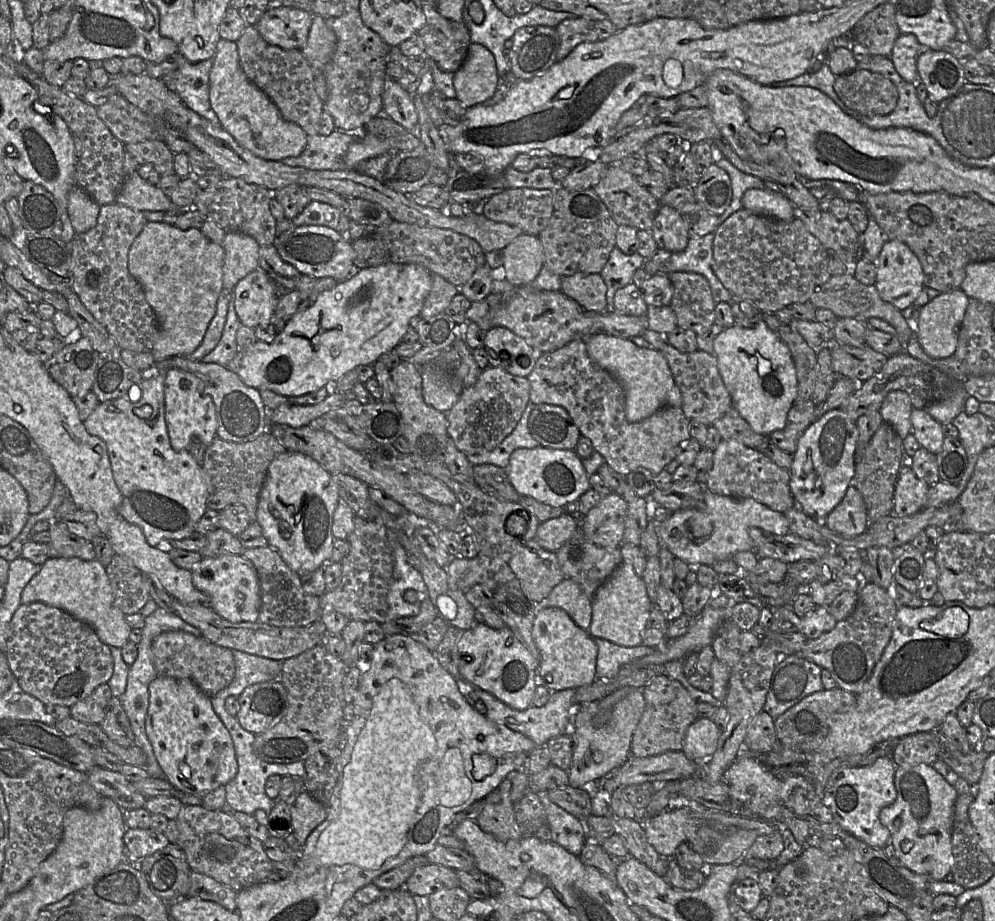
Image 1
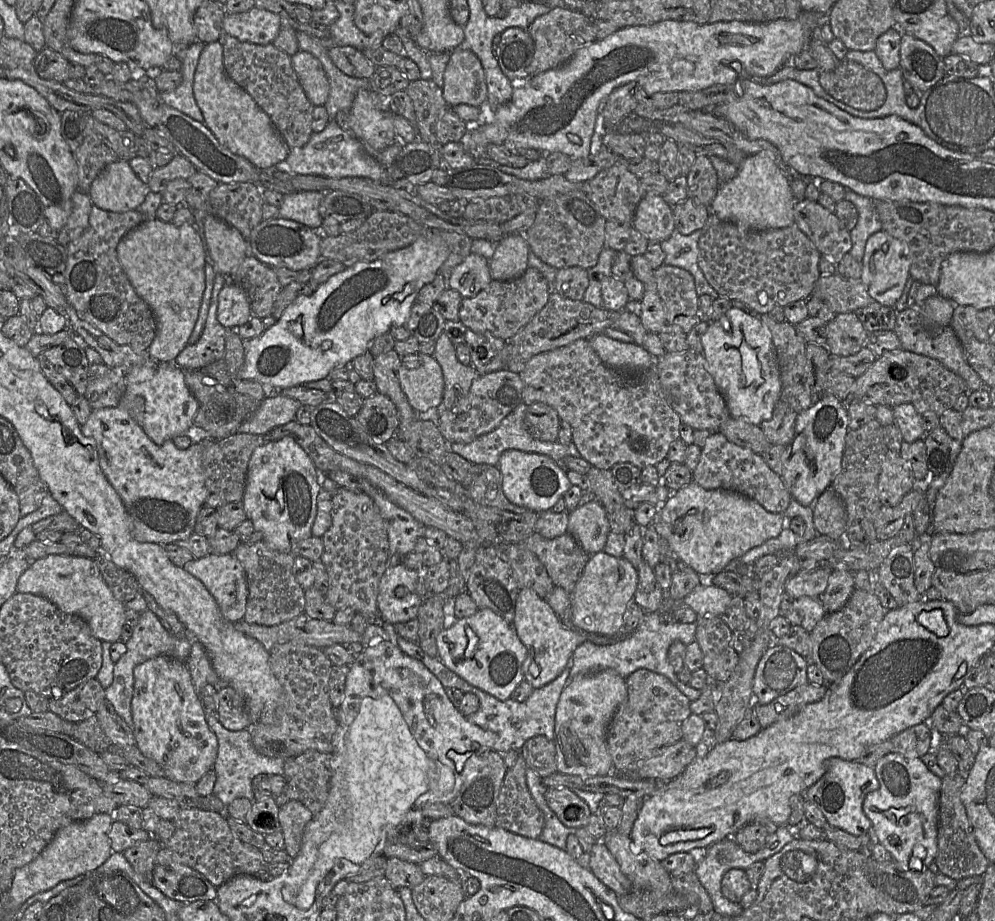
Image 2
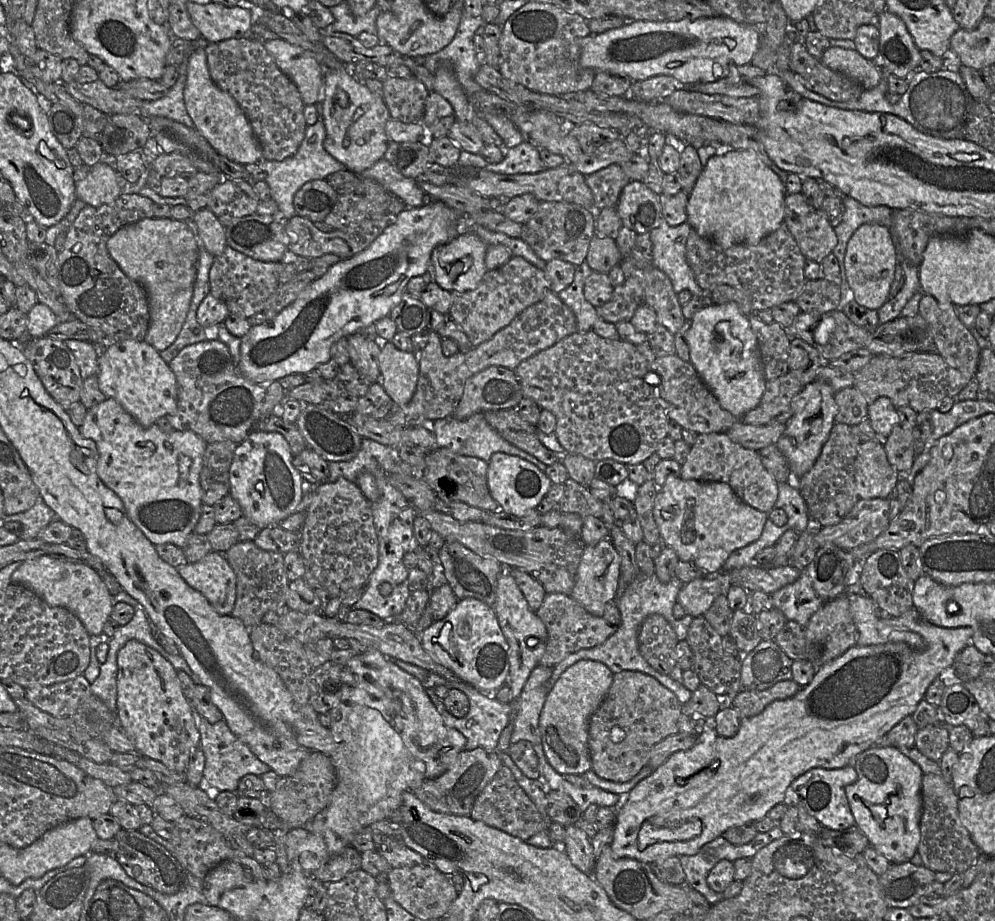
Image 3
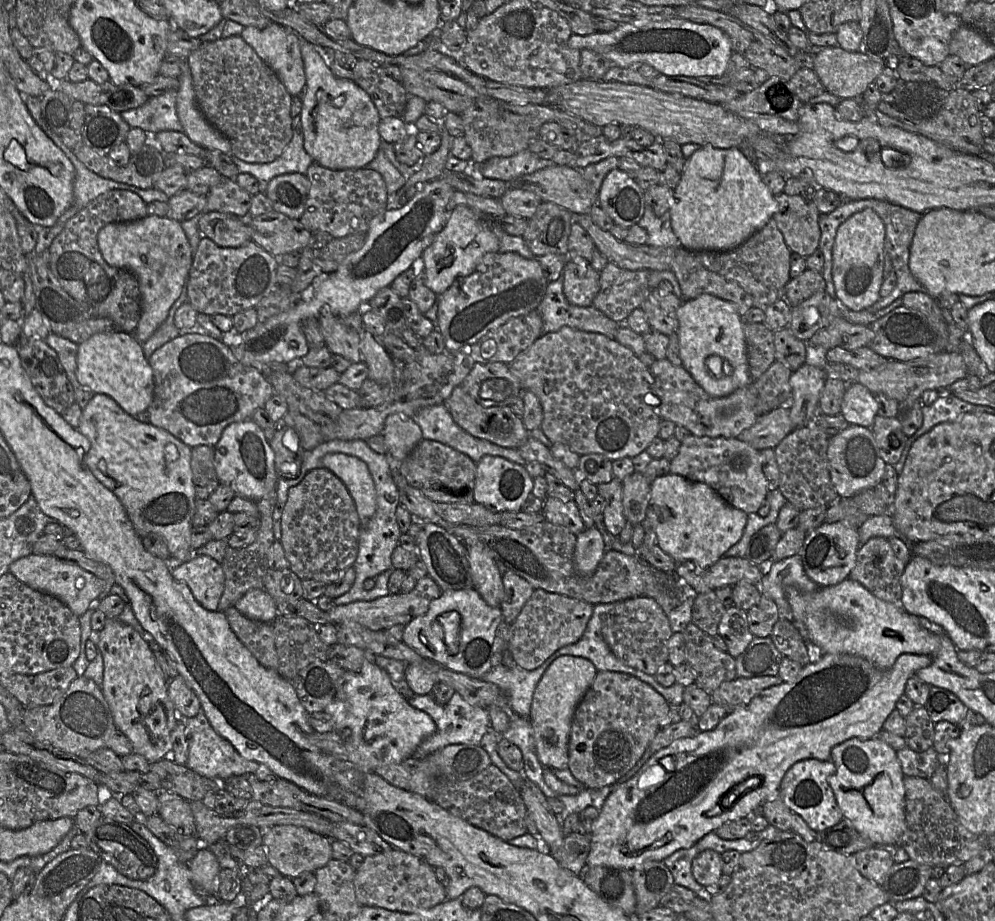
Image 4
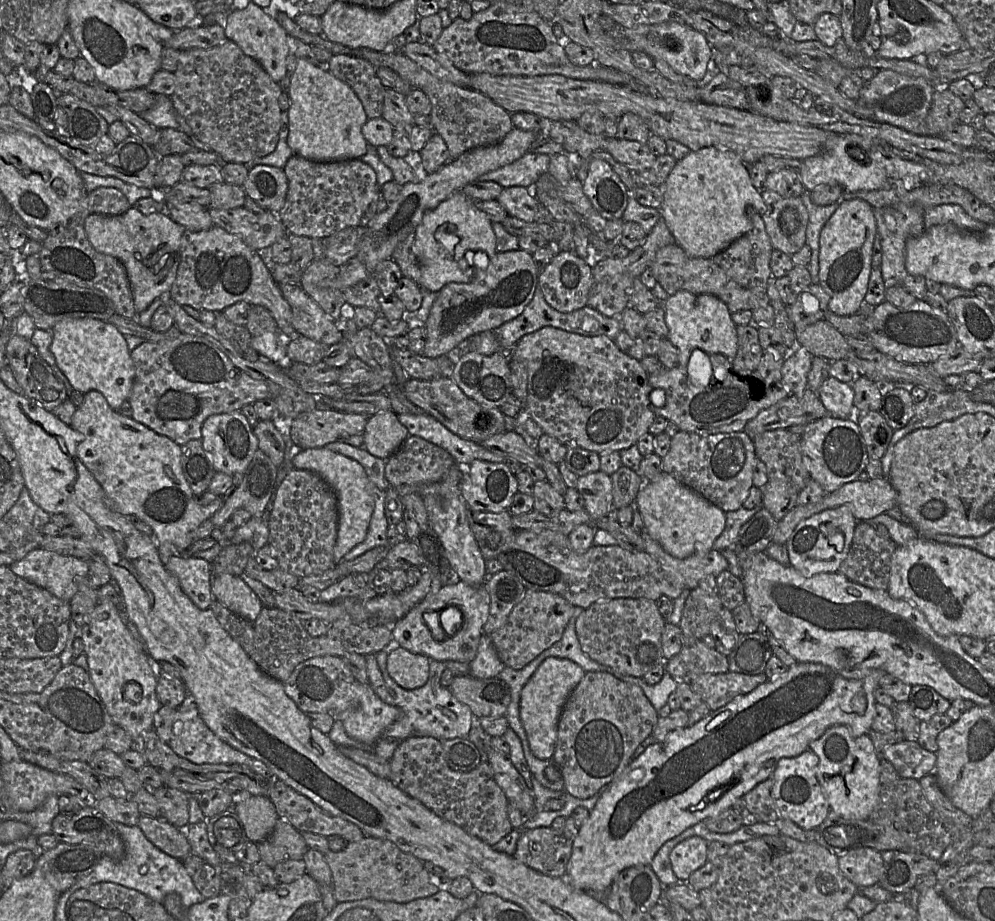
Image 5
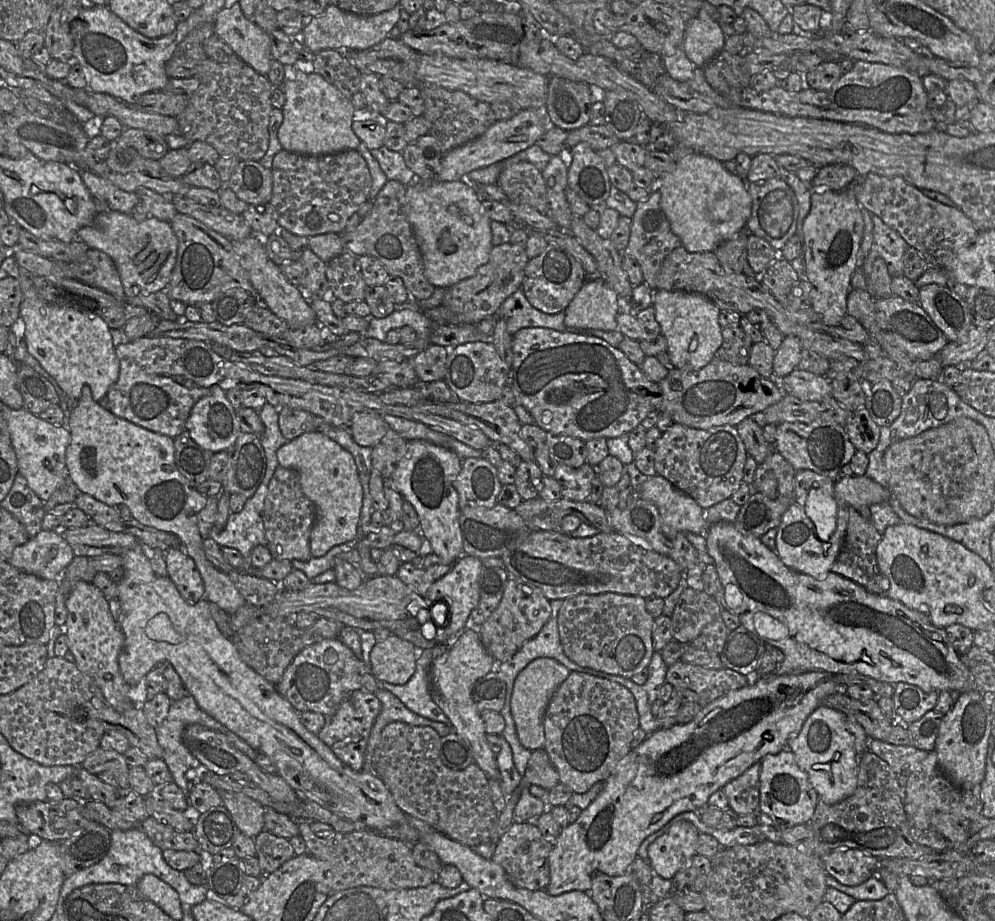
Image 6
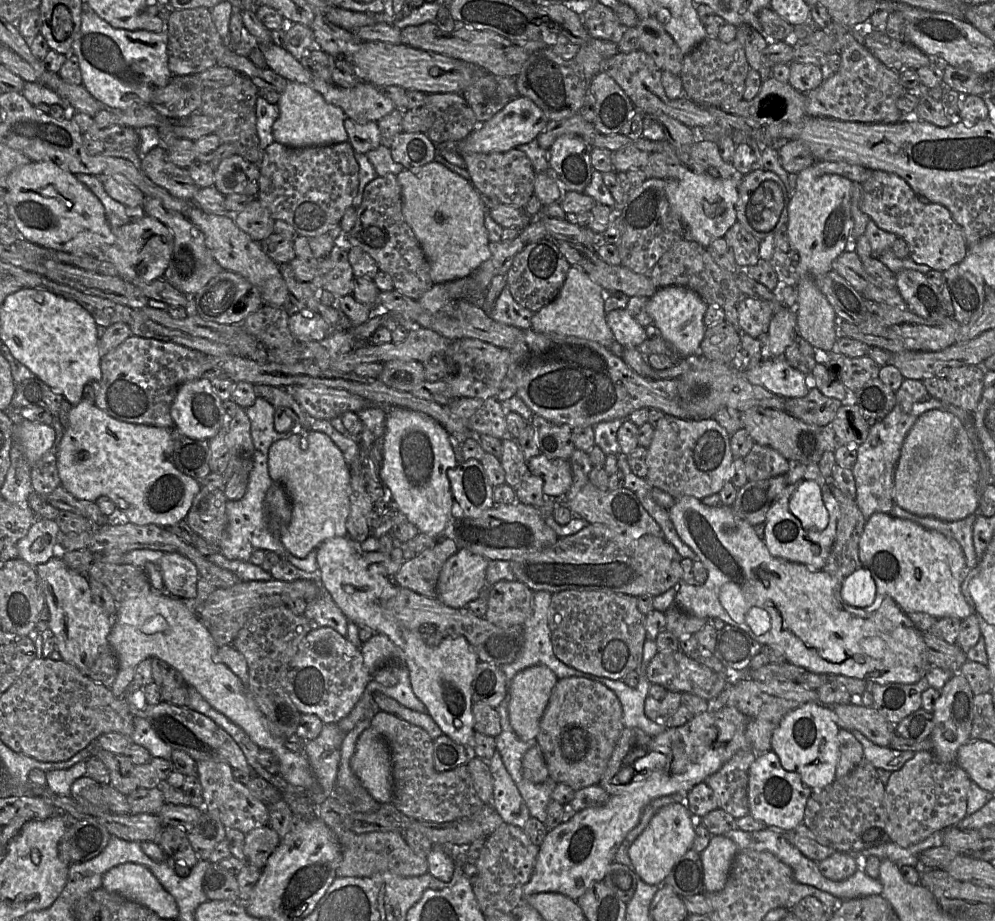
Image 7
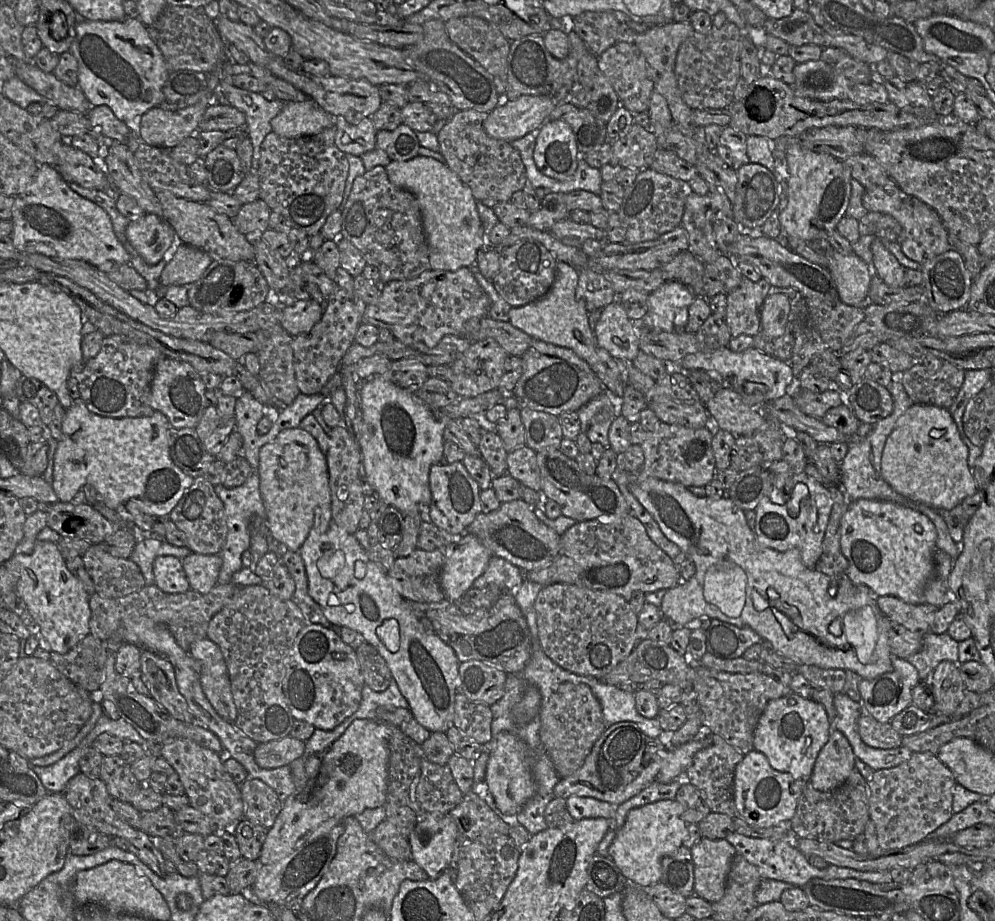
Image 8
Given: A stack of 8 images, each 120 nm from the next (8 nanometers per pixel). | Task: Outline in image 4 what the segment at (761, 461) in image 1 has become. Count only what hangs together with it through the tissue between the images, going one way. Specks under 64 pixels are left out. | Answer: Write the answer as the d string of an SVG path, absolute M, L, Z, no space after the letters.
M690 435L681 441L679 452L670 461L670 473L690 481L705 483L730 506L745 513L758 513L769 492L762 471L760 451L738 437L699 437Z

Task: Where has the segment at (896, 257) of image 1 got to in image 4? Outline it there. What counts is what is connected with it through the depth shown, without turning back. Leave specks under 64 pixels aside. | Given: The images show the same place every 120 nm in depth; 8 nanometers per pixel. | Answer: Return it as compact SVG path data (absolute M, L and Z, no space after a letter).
M872 209L859 211L838 228L833 245L832 279L836 297L847 308L859 311L880 299L879 291L884 278L885 226Z

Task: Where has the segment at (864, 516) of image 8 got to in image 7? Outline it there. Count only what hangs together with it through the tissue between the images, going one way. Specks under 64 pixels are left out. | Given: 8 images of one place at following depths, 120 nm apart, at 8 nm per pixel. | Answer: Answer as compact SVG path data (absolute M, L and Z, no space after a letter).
M874 513L866 520L859 542L862 567L868 569L876 583L877 592L892 598L905 613L923 612L937 620L955 617L963 620L973 614L971 605L962 593L968 568L961 545L946 535L927 529L911 520L887 513Z

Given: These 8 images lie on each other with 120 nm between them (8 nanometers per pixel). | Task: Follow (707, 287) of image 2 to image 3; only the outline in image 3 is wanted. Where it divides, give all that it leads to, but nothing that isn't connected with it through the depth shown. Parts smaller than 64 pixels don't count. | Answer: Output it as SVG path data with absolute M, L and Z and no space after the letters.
M666 221L650 231L652 265L670 278L676 293L687 290L694 296L705 296L686 258L686 243L691 231L687 222L671 226Z

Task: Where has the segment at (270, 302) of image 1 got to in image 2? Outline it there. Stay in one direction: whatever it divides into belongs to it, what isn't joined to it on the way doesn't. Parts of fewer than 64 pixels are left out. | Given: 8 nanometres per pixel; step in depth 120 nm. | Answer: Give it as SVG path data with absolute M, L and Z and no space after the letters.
M228 278L225 285L218 295L217 319L226 328L234 328L245 324L252 317L250 301L245 291L238 285L234 284Z

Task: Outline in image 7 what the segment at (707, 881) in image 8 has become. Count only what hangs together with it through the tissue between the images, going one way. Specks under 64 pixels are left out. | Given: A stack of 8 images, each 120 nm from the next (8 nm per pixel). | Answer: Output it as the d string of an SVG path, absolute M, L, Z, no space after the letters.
M713 836L707 848L699 853L704 872L704 890L718 892L728 880L739 847L725 836Z

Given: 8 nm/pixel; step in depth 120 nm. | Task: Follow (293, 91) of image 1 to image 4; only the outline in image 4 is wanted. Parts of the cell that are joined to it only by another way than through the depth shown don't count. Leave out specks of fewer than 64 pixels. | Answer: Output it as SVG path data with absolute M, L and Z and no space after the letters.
M240 36L204 43L185 60L190 68L197 105L231 143L231 154L247 163L270 163L293 137L292 95L275 72Z

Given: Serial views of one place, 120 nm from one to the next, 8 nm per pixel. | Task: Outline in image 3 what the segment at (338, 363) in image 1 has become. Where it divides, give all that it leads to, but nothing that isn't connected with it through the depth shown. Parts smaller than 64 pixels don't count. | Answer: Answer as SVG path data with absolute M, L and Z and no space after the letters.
M433 200L428 204L420 207L407 207L397 214L394 223L389 225L365 250L348 259L342 259L332 265L328 271L321 277L311 282L295 299L293 303L284 308L272 320L251 327L249 332L241 339L241 357L239 368L241 372L252 382L262 383L266 381L278 381L280 378L290 374L305 374L314 370L322 363L329 361L332 357L330 354L331 346L349 335L355 334L359 329L374 324L377 320L389 315L391 309L398 305L406 292L406 285L413 277L423 275L431 265L432 251L441 245L448 243L455 235L454 212L441 201Z

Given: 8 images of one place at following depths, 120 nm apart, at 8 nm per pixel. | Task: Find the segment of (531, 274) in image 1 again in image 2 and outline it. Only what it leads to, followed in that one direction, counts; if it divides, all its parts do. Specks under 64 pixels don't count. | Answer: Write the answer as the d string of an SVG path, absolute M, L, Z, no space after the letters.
M524 235L503 237L488 263L492 280L508 281L520 277L529 267L529 252L530 247Z

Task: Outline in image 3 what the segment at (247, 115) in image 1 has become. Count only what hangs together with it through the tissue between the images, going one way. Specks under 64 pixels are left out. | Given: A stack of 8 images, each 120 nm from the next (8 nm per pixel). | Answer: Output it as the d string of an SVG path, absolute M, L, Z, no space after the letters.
M204 47L194 50L188 58L184 102L193 127L221 156L235 163L257 164L263 160L262 148L252 126L236 100L212 80Z

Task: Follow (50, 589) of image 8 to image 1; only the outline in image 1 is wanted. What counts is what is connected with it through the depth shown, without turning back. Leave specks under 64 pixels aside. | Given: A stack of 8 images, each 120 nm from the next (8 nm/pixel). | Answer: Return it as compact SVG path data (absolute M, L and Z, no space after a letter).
M158 676L149 684L145 730L164 778L178 792L202 797L237 775L232 737L215 713L210 696L189 679Z

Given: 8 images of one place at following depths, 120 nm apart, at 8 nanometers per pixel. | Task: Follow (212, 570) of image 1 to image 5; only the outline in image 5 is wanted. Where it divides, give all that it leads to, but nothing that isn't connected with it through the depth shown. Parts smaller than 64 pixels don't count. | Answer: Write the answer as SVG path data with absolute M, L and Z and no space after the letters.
M175 555L169 559L166 568L199 609L210 608L214 600L211 590L212 563L202 558Z

